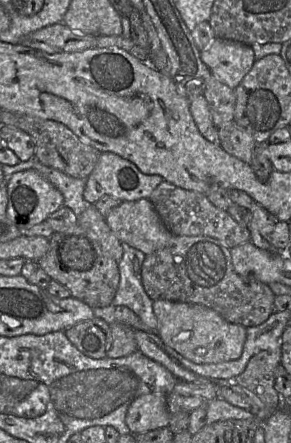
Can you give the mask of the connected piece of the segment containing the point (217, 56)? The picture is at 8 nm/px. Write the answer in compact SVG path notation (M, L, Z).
M219 38L201 52L201 59L217 80L234 90L256 61L250 45Z

